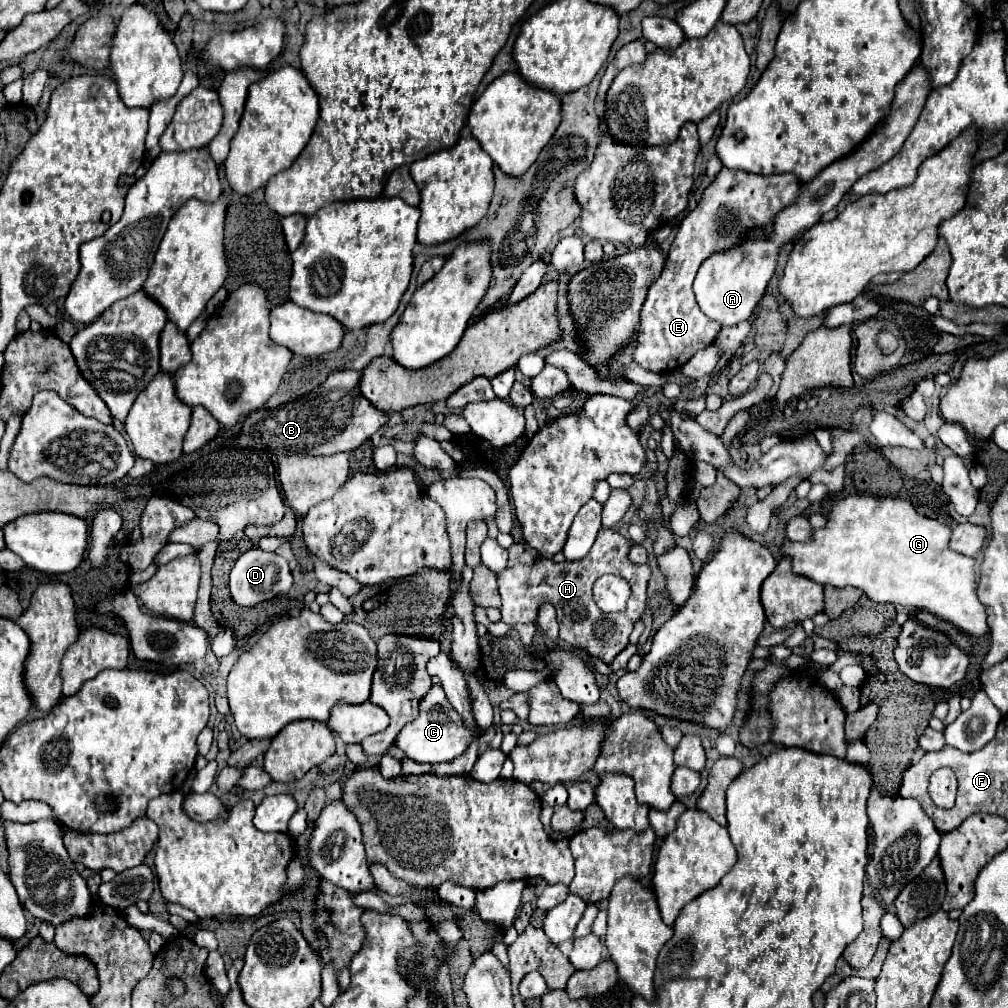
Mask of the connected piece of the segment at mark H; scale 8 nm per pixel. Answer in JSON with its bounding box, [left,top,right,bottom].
[498,530,650,662]

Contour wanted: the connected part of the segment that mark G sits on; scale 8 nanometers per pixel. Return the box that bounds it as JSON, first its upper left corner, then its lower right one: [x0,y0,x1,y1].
[784,496,990,638]

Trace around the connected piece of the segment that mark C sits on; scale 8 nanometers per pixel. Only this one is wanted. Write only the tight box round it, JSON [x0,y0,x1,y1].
[394,684,482,764]

